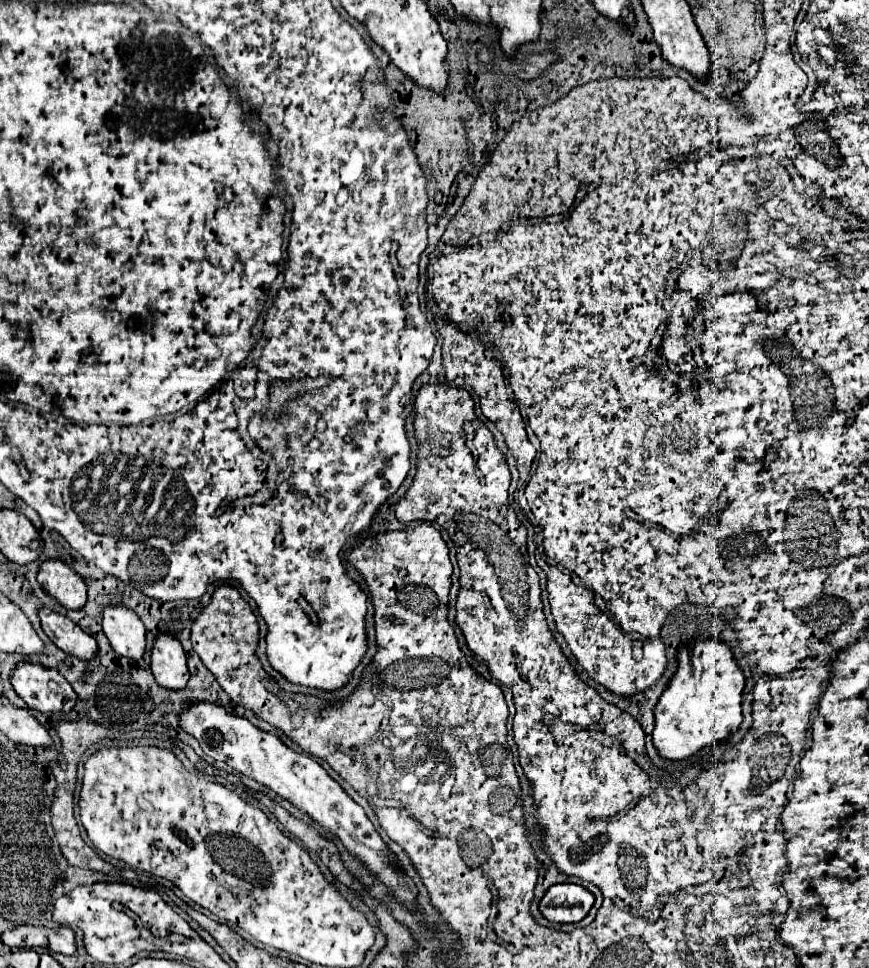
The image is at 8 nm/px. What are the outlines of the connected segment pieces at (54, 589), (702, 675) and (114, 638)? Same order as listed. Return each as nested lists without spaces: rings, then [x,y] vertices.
[[[60,559],[44,561],[38,571],[38,581],[42,589],[58,599],[66,609],[80,609],[86,603],[84,579]]]
[[[696,639],[690,643],[694,647],[682,647],[676,655],[678,659],[678,669],[674,677],[670,679],[668,687],[664,689],[664,695],[660,695],[658,705],[654,707],[654,717],[656,717],[656,727],[652,733],[654,745],[658,753],[664,759],[686,759],[694,753],[698,753],[702,747],[710,745],[716,739],[724,739],[730,733],[738,729],[742,723],[742,689],[744,689],[744,675],[734,659],[732,647],[728,647],[722,639]]]
[[[108,605],[102,611],[102,629],[112,649],[130,659],[140,659],[146,647],[146,629],[140,617],[124,605]]]

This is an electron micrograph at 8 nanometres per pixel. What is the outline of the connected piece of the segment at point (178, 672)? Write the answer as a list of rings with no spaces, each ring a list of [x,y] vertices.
[[[160,633],[152,647],[150,669],[158,685],[166,689],[182,689],[188,683],[186,653],[180,641],[170,633]]]

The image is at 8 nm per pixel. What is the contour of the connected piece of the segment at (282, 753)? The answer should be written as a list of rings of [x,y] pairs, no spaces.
[[[210,701],[190,703],[186,709],[182,709],[178,725],[186,733],[196,737],[196,741],[200,743],[200,747],[206,755],[210,755],[218,763],[226,763],[228,767],[232,767],[234,771],[238,771],[246,777],[260,781],[262,785],[268,785],[274,793],[288,799],[304,813],[308,813],[324,829],[336,833],[340,837],[340,841],[344,843],[344,847],[350,853],[354,853],[358,859],[362,859],[362,863],[372,873],[376,873],[380,877],[380,881],[386,883],[406,907],[410,907],[410,909],[416,907],[414,881],[390,865],[388,847],[384,845],[384,841],[380,839],[380,835],[376,833],[372,823],[368,821],[364,809],[358,803],[354,803],[344,793],[344,789],[310,755],[290,749],[288,745],[284,745],[280,741],[280,737],[276,733],[262,731],[246,717],[238,717],[238,715],[230,713],[228,709],[224,709],[222,705],[210,703]]]

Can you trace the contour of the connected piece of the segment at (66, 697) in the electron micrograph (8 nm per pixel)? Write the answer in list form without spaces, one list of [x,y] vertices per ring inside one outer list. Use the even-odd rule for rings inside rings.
[[[18,663],[10,681],[30,709],[70,713],[76,705],[72,685],[58,671],[50,671],[38,663]]]

